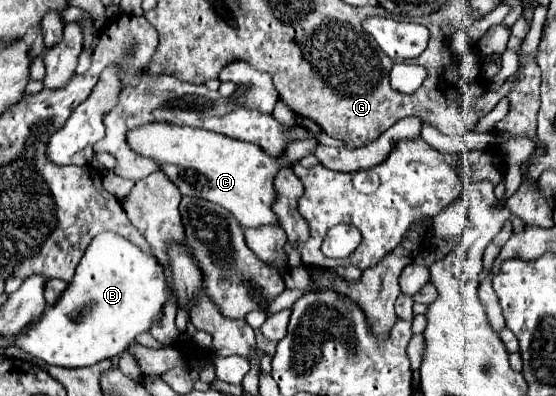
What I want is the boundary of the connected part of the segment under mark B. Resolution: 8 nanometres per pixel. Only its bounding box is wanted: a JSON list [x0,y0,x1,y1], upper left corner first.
[16,233,166,367]

